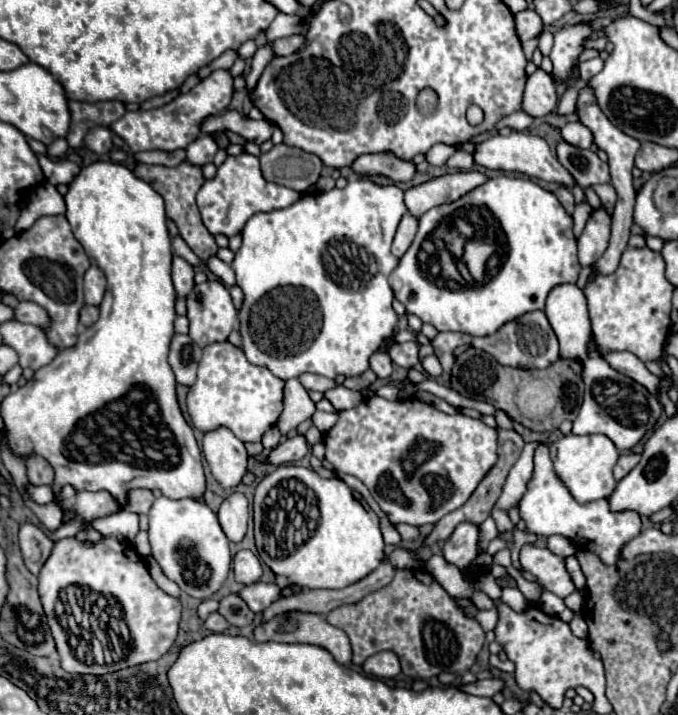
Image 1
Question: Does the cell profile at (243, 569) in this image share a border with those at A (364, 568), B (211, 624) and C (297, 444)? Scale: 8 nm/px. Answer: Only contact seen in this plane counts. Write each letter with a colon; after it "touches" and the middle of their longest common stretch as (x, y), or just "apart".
A: touches (261, 561)
B: apart
C: apart

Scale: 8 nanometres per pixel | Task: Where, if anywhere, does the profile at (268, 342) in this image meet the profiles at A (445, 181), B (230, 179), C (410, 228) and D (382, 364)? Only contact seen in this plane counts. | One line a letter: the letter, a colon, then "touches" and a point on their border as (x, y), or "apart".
A: touches (403, 202)
B: touches (270, 212)
C: touches (393, 238)
D: touches (369, 359)

